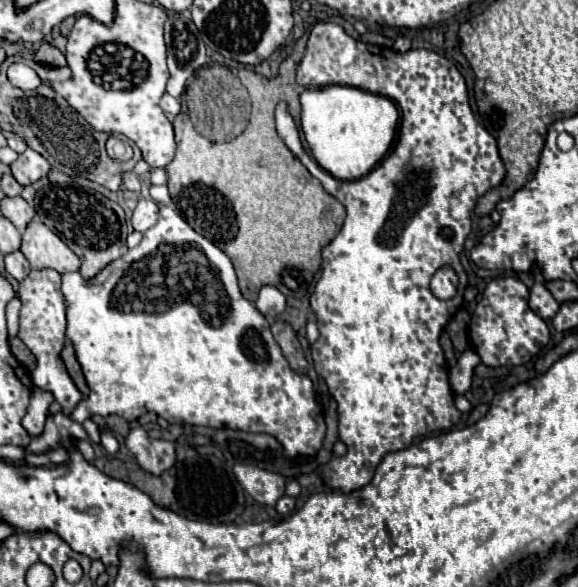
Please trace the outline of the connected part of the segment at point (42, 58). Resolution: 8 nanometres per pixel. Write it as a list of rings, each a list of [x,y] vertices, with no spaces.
[[[42,44],[42,46],[36,50],[34,60],[36,60],[38,64],[44,64],[44,66],[66,66],[64,54],[62,54],[56,46],[50,46],[50,44]]]

